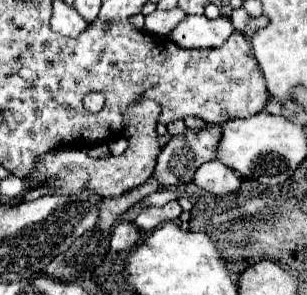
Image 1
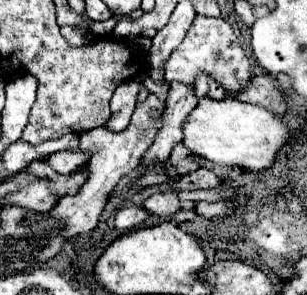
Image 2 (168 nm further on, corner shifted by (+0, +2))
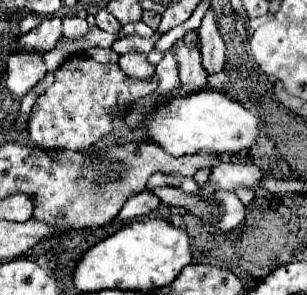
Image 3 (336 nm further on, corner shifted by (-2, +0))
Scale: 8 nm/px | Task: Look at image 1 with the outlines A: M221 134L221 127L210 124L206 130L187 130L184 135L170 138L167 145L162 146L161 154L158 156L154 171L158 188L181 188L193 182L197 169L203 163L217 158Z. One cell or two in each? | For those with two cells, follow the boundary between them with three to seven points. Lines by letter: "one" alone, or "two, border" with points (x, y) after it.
A: one

